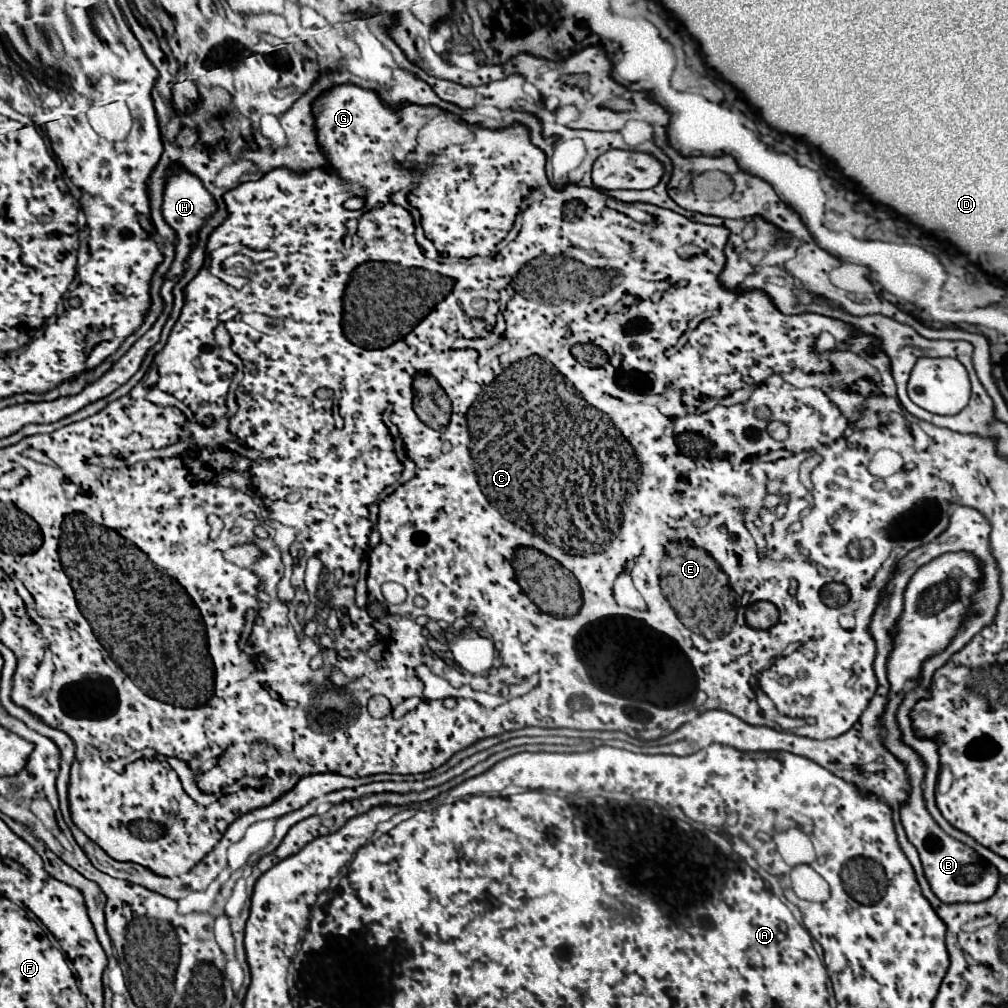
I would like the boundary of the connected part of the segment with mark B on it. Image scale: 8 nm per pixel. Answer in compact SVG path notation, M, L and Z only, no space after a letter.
M907 764L905 774L909 778L911 792L909 792L907 802L899 806L901 824L905 828L905 834L907 834L909 842L917 848L917 852L921 856L925 878L927 878L931 890L933 890L933 894L941 902L945 902L945 904L955 904L955 902L983 902L983 900L991 898L995 894L997 882L999 882L999 872L995 872L995 866L989 864L987 860L983 860L969 846L965 846L965 844L957 842L955 838L951 838L949 834L945 834L937 826L937 822L931 818L931 814L925 808L923 790L921 790L925 766L923 764Z

